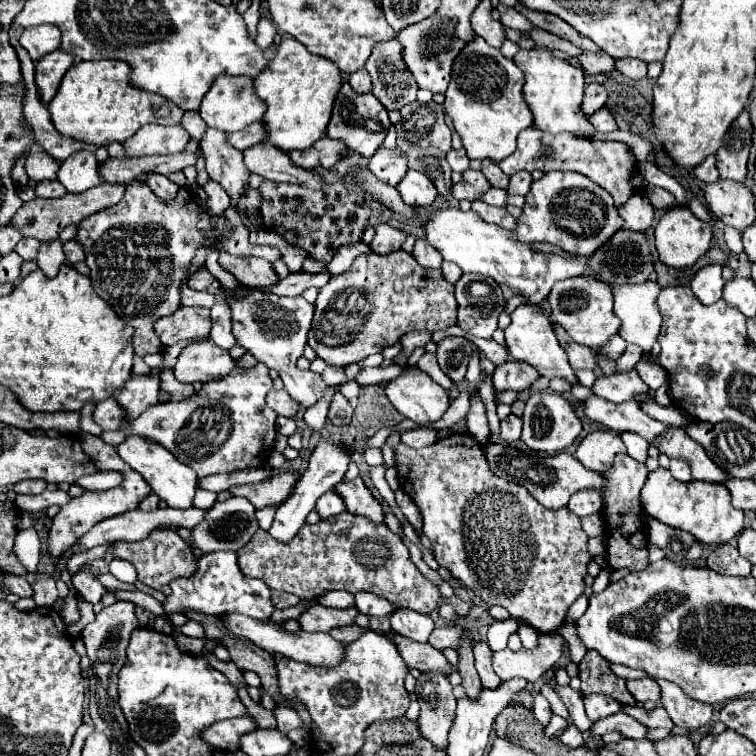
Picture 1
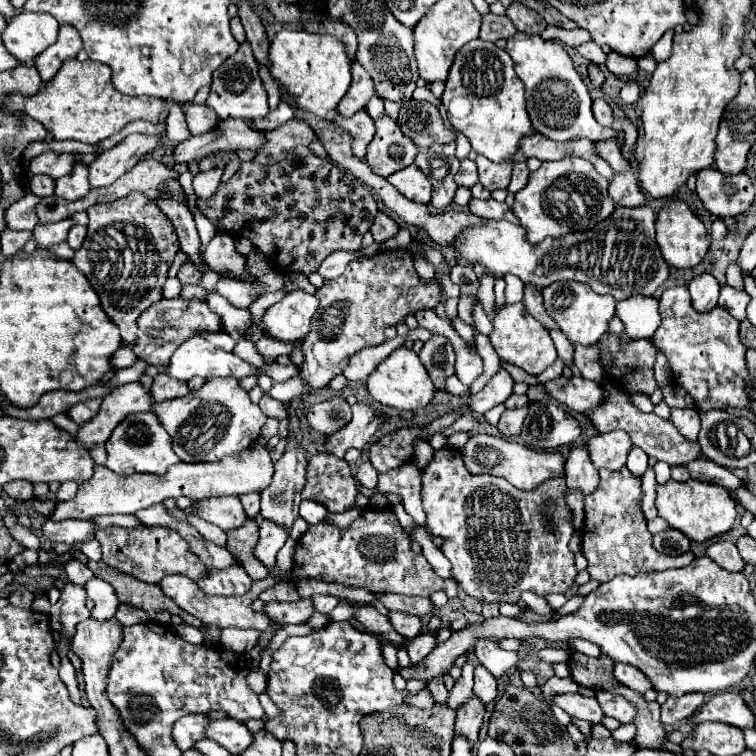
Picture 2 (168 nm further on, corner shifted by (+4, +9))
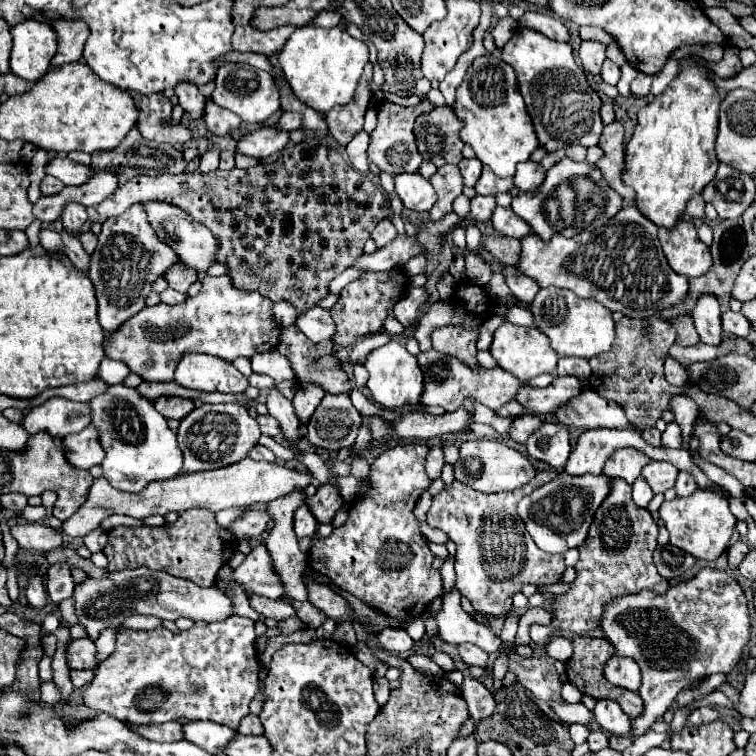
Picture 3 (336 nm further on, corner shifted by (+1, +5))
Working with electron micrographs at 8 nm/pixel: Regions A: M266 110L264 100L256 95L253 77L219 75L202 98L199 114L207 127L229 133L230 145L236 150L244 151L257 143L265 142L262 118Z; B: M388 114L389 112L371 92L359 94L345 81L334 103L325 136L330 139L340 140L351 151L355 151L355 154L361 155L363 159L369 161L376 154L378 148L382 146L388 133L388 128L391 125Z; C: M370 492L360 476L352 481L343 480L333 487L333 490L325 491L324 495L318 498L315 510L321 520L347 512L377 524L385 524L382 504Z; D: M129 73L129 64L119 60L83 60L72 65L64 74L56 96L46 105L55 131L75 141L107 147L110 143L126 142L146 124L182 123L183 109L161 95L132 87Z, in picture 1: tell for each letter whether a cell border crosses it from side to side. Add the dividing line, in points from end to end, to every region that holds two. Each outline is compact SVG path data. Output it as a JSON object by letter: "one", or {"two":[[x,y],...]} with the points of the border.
{"A":{"two":[[261,122],[251,122],[243,129],[232,131],[229,134]]},"B":"one","C":{"two":[[332,490],[343,501],[346,511]]},"D":"one"}

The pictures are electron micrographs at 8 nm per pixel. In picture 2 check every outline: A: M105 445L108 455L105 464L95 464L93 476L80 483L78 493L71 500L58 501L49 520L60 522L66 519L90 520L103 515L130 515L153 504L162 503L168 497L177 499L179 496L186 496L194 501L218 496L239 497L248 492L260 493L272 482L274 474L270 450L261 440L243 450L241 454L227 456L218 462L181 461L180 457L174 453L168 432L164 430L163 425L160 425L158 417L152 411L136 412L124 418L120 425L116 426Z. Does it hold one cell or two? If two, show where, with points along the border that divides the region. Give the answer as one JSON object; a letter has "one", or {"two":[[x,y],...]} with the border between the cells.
{"A":{"two":[[181,461],[173,464],[163,475],[147,472],[120,474],[105,464]]}}

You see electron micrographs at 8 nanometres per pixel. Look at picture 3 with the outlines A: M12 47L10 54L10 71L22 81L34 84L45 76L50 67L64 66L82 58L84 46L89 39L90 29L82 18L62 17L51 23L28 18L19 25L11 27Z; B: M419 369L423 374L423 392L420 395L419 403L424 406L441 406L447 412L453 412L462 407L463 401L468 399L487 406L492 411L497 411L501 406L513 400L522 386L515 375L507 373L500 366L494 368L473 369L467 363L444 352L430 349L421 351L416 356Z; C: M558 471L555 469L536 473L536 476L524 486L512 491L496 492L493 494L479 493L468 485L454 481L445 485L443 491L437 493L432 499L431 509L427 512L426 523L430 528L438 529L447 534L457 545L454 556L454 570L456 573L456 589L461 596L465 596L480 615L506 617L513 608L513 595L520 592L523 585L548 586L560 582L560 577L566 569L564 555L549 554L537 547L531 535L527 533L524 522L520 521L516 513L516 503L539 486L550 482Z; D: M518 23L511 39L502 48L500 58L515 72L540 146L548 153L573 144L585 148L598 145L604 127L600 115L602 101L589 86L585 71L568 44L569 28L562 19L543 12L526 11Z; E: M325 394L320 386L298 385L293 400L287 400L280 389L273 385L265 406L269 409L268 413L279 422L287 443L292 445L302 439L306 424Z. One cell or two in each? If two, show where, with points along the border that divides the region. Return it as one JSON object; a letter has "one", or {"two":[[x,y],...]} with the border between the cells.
{"A":{"two":[[51,23],[57,47],[54,56],[50,60],[50,66]]},"B":"one","C":"one","D":{"two":[[519,24],[527,25],[552,39],[567,43]]},"E":{"two":[[292,400],[291,403],[297,423],[303,428]]}}

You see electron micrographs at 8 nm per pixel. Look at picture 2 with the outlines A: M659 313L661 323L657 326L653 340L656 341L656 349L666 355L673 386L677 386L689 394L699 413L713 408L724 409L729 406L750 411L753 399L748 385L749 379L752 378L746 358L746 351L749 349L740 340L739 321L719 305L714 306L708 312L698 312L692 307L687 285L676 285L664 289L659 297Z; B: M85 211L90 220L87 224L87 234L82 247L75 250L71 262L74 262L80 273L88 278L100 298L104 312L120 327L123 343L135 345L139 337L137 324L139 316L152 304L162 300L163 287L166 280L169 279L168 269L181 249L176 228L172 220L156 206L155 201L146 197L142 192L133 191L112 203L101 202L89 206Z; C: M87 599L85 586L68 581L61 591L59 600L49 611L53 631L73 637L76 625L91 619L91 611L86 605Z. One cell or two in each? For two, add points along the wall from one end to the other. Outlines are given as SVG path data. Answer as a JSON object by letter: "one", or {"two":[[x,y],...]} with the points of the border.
{"A":"one","B":"one","C":"one"}

